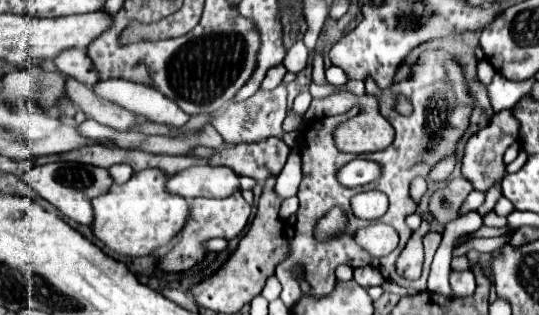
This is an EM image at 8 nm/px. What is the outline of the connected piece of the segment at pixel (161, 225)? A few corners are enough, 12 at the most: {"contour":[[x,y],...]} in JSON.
{"contour":[[150,167],[94,197],[94,235],[130,257],[168,245],[190,217]]}

